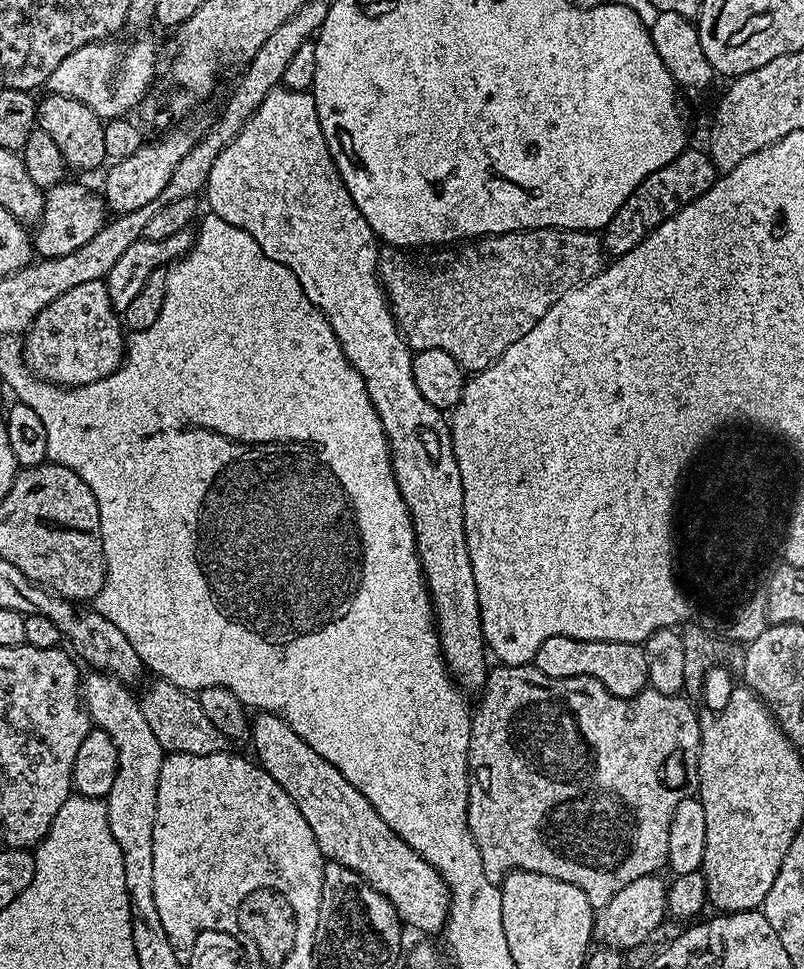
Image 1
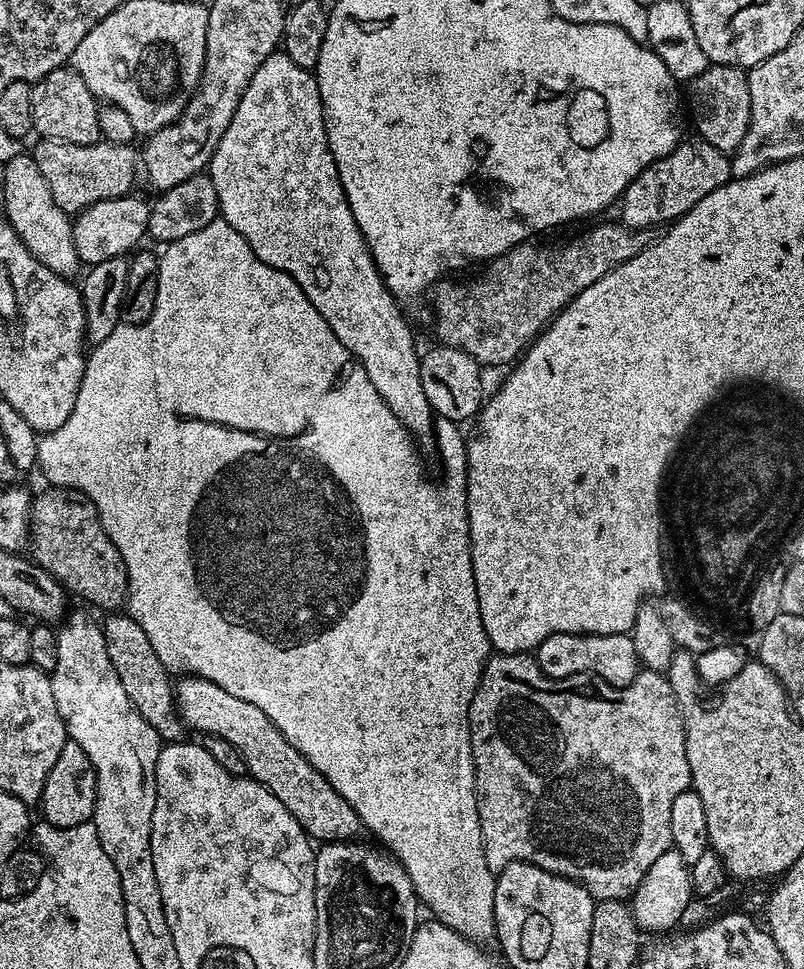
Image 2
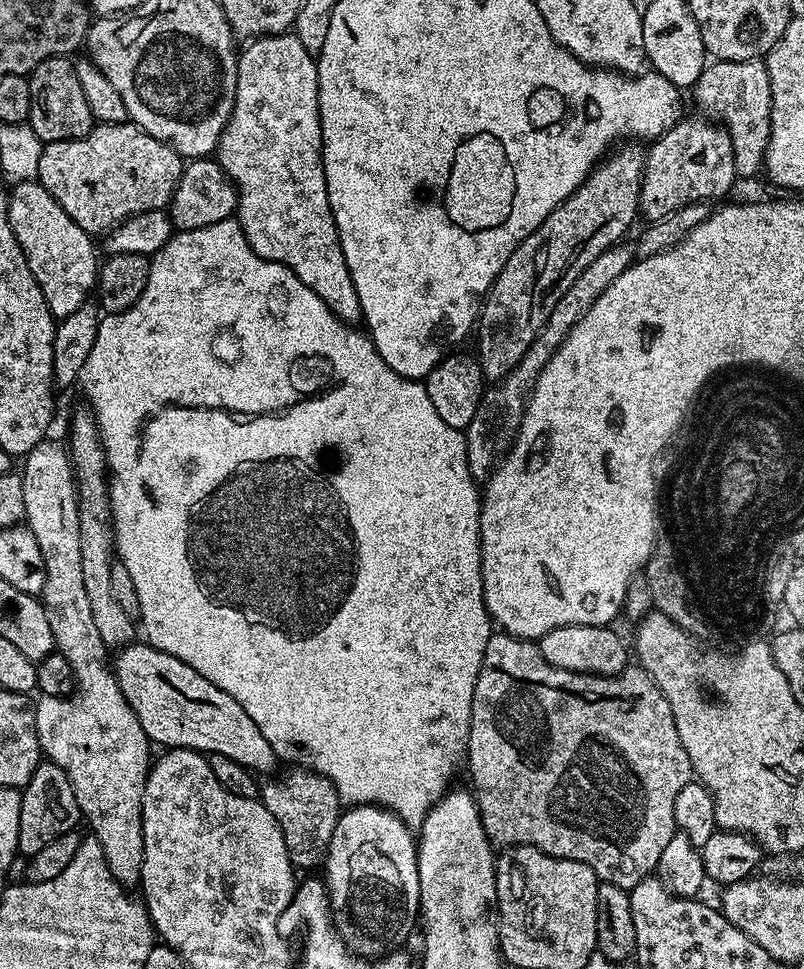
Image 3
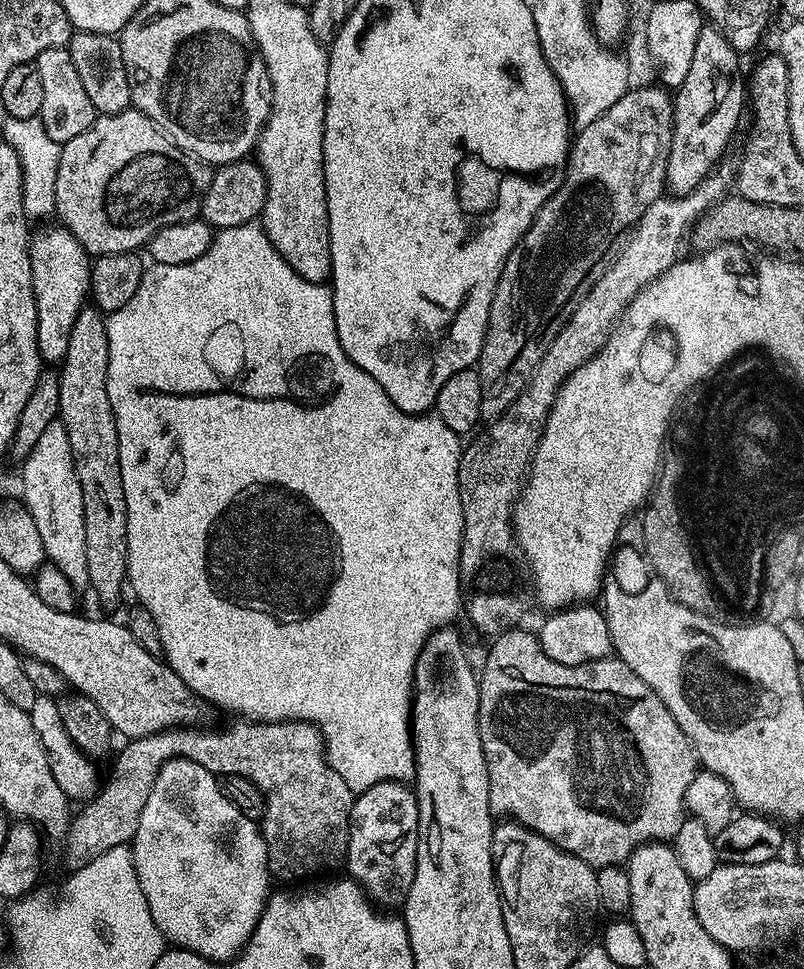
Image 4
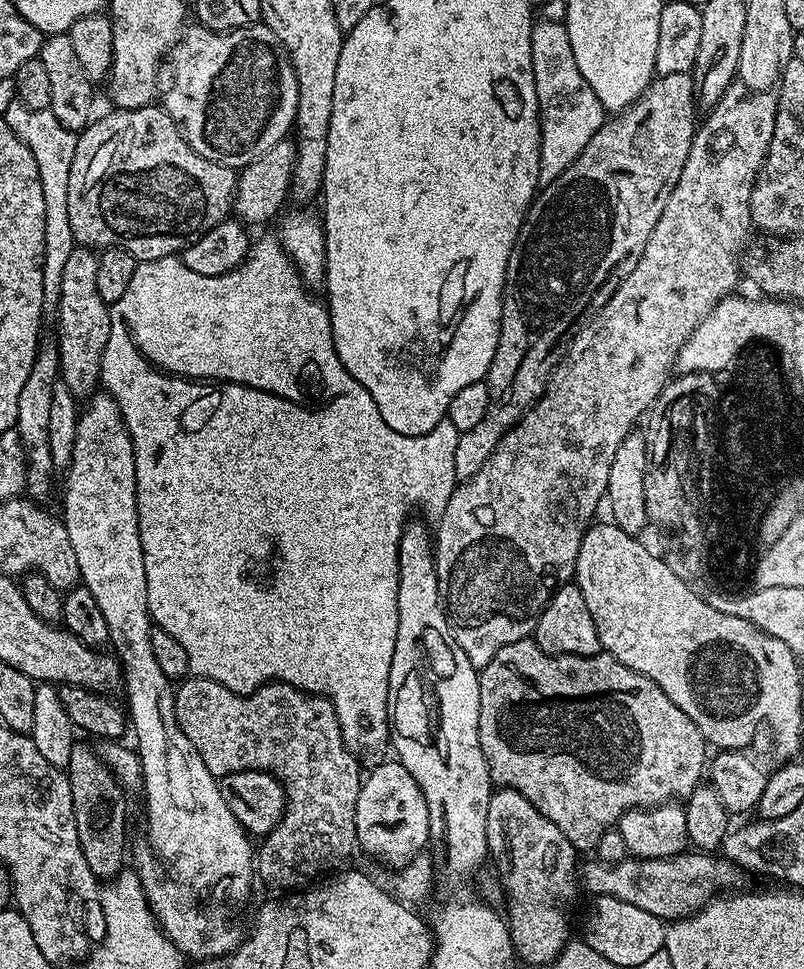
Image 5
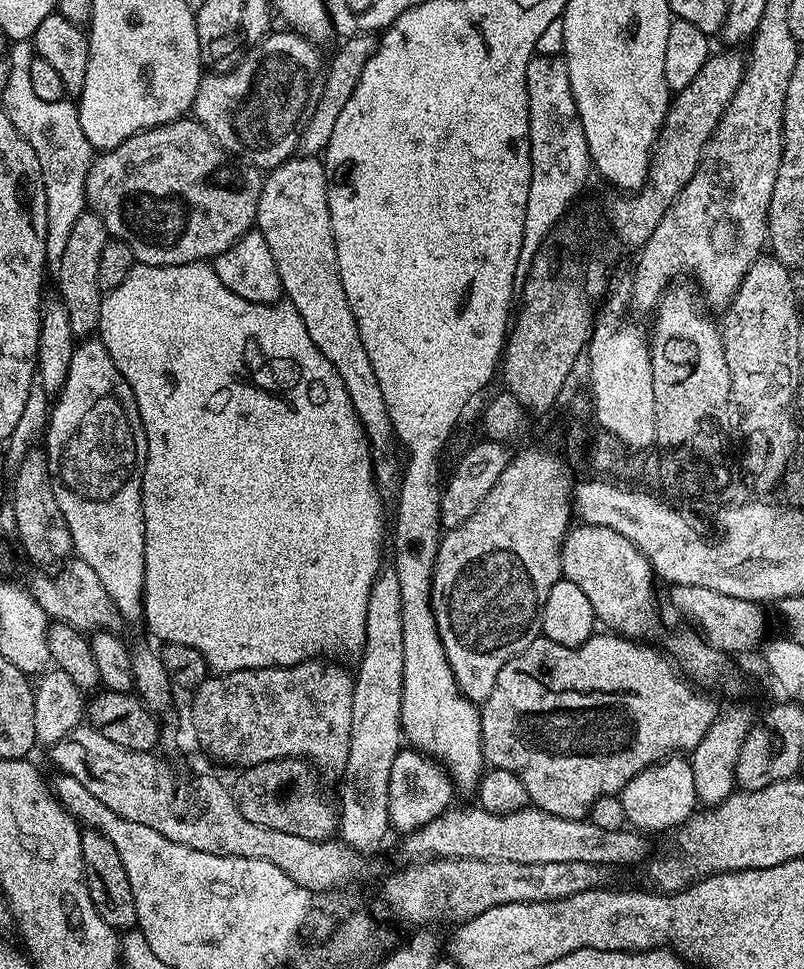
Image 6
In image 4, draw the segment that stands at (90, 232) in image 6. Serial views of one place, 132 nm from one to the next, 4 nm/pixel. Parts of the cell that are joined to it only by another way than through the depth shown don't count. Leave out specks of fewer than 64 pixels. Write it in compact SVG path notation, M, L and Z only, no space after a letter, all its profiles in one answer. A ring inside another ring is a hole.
M85 306L74 320L74 330L70 330L70 346L66 346L66 354L58 368L60 377L60 389L58 390L58 406L60 415L58 419L66 426L66 434L70 437L70 450L74 454L74 470L78 474L78 486L82 486L82 510L86 522L86 566L88 567L88 583L91 591L96 591L96 596L112 608L120 600L120 595L126 589L126 577L128 574L128 547L126 546L126 494L122 486L122 470L120 469L120 447L118 446L118 430L116 429L116 413L110 406L110 394L108 393L108 325L105 313L95 306Z

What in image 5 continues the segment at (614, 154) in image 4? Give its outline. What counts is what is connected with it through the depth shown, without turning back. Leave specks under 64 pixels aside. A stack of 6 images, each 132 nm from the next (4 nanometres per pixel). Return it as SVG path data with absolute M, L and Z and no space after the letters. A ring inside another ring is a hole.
M689 73L656 76L647 90L641 94L639 100L635 100L629 108L625 108L623 112L615 118L609 119L599 128L594 134L594 138L590 138L590 142L586 142L586 150L582 150L582 154L578 154L575 162L557 180L551 180L550 183L539 189L538 195L532 201L532 207L528 210L528 215L524 217L524 225L520 227L520 236L516 240L514 250L510 254L510 262L506 266L498 350L494 350L494 362L490 362L490 370L486 377L488 398L491 403L488 405L482 422L478 422L478 426L474 426L474 430L462 432L458 438L458 446L454 450L454 470L457 481L463 482L474 478L474 474L478 474L478 470L482 470L486 458L490 458L490 454L494 454L498 442L502 442L505 434L540 399L541 394L548 387L548 379L552 376L553 370L563 360L572 337L603 308L605 302L614 294L616 287L620 285L620 281L630 274L630 270L634 270L634 266L638 266L638 258L642 258L642 250L646 250L646 242L650 242L650 234L654 234L654 226L658 226L658 218L662 218L662 210L666 210L666 198L670 198L670 190L674 190L674 186L682 174L682 166L686 166L686 158L690 154L692 139L696 137L698 127L696 112L698 113L696 83L692 81Z

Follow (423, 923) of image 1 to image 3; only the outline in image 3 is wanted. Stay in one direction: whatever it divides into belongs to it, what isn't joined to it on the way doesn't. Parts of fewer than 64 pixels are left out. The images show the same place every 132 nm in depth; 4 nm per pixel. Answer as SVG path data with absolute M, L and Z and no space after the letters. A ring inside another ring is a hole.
M133 642L117 656L114 671L118 686L153 745L222 754L253 774L272 772L278 767L270 742L262 738L262 730L254 726L250 714L230 694L218 690L214 682L206 682L198 670L147 642Z

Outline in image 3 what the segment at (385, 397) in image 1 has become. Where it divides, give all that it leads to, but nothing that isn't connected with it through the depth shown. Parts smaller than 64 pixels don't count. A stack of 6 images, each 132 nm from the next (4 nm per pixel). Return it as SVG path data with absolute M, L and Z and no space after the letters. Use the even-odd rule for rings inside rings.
M294 34L261 36L249 44L252 45L239 53L236 62L236 101L218 145L218 163L236 186L235 215L254 254L284 265L291 275L310 286L310 290L314 290L314 294L318 294L340 320L359 321L360 299L342 254L326 194L324 163L320 157L322 130L316 60Z

